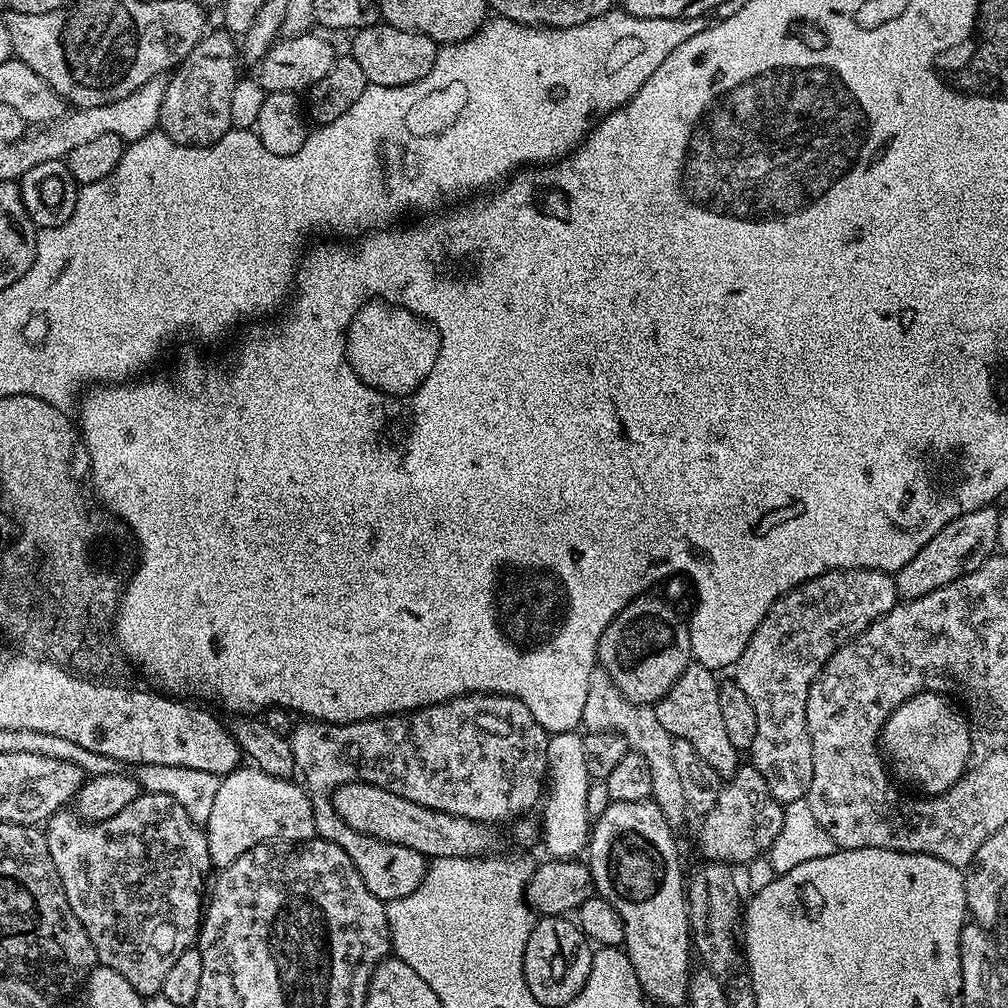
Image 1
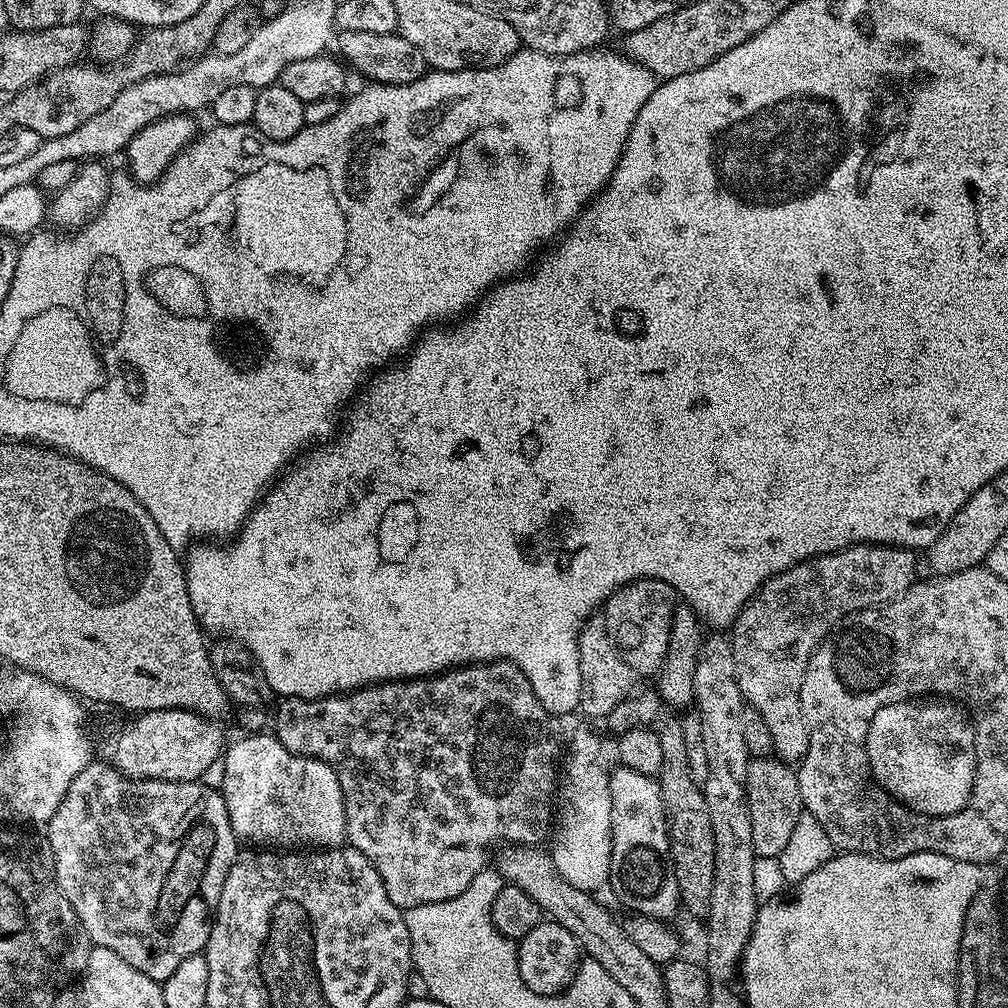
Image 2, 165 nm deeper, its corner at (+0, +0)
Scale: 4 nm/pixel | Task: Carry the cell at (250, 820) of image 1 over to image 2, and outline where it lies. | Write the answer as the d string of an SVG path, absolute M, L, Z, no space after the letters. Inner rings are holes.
M244 734L241 740L233 744L231 741L222 756L222 791L237 841L244 843L245 840L248 843L245 845L263 846L268 850L327 850L341 847L346 840L346 810L338 774L334 774L326 762L286 750L275 735L264 735Z

